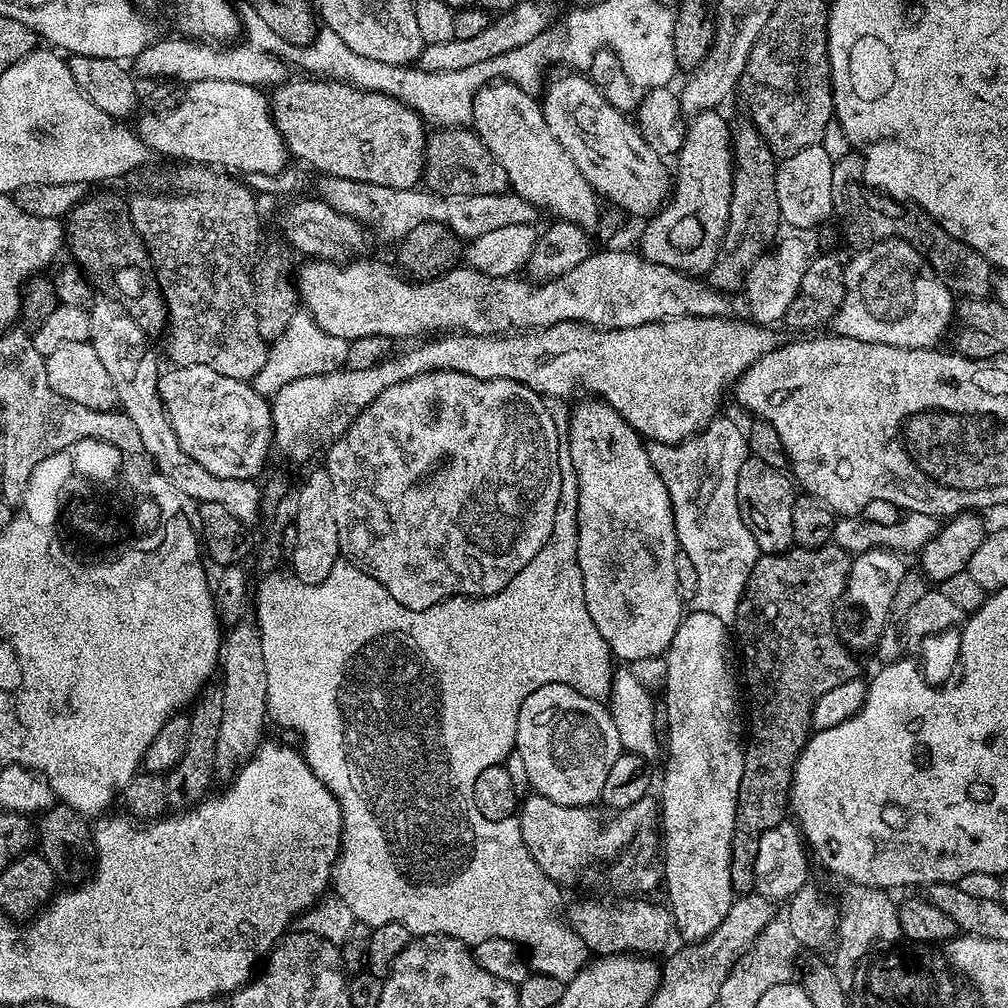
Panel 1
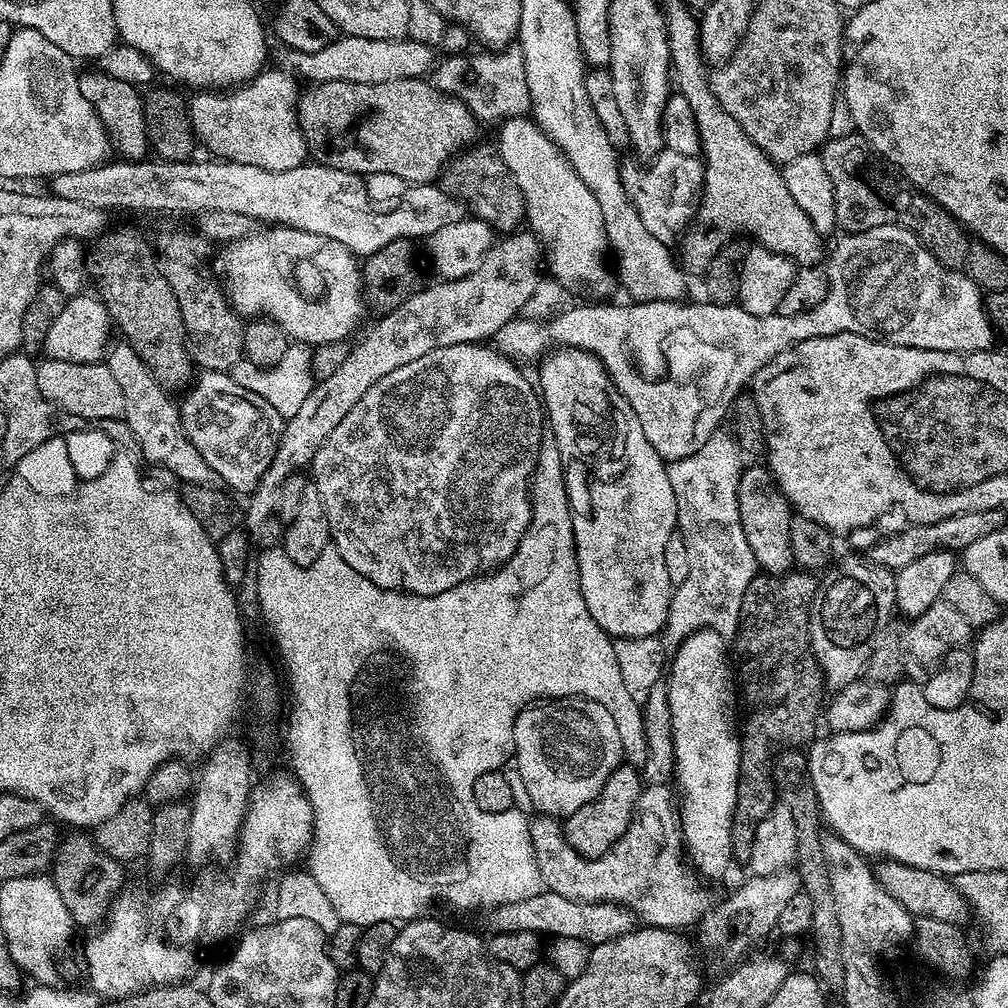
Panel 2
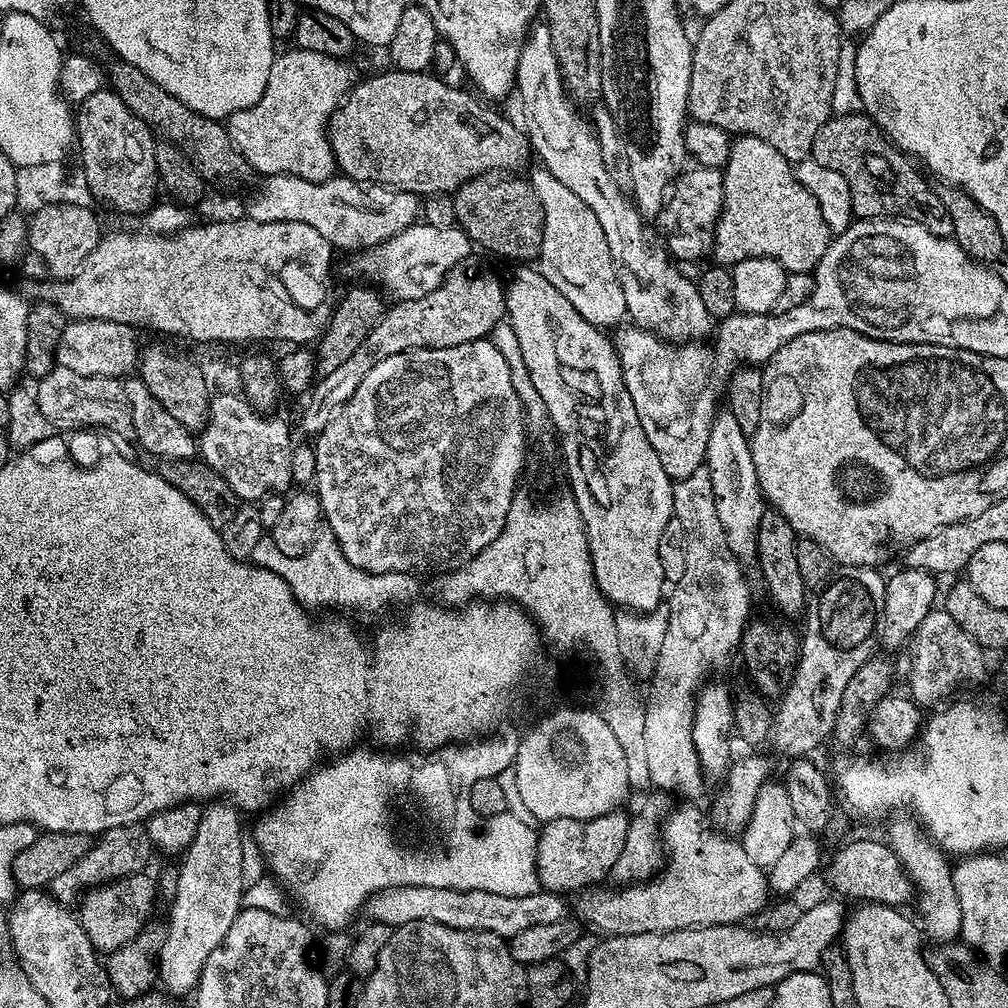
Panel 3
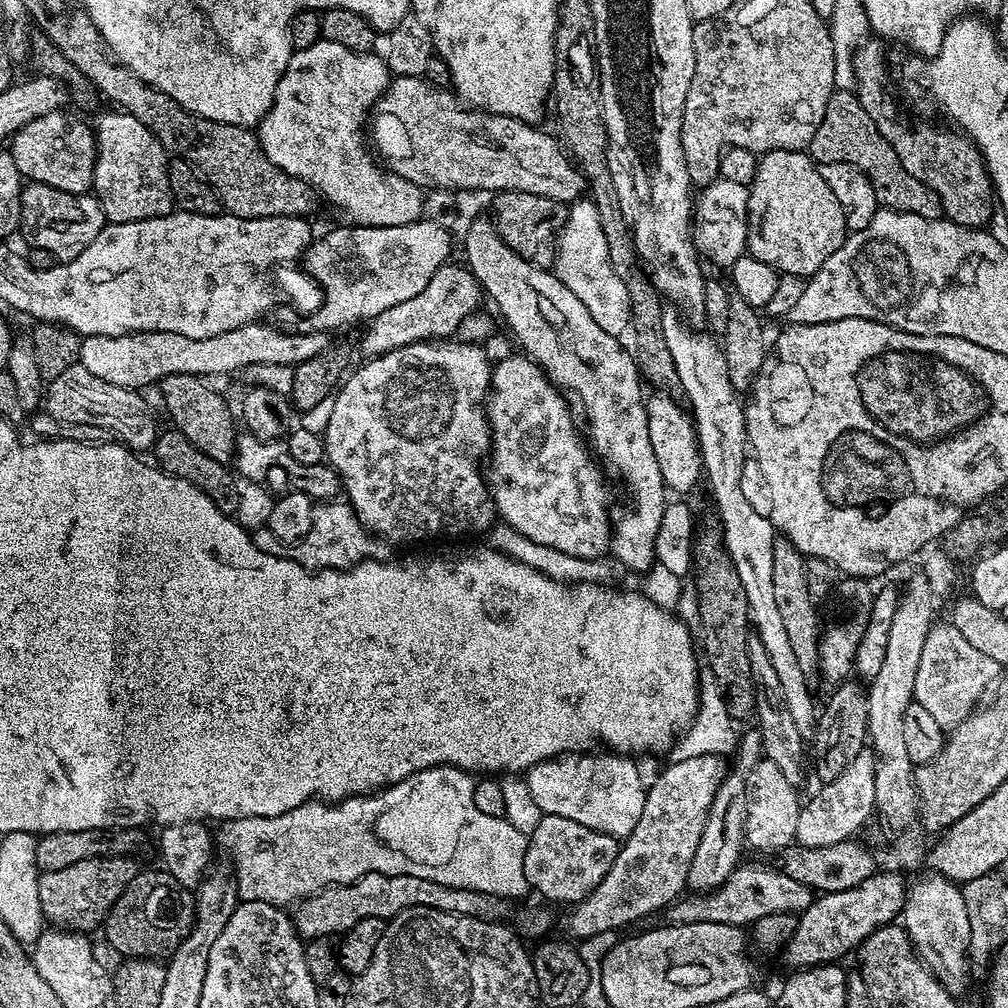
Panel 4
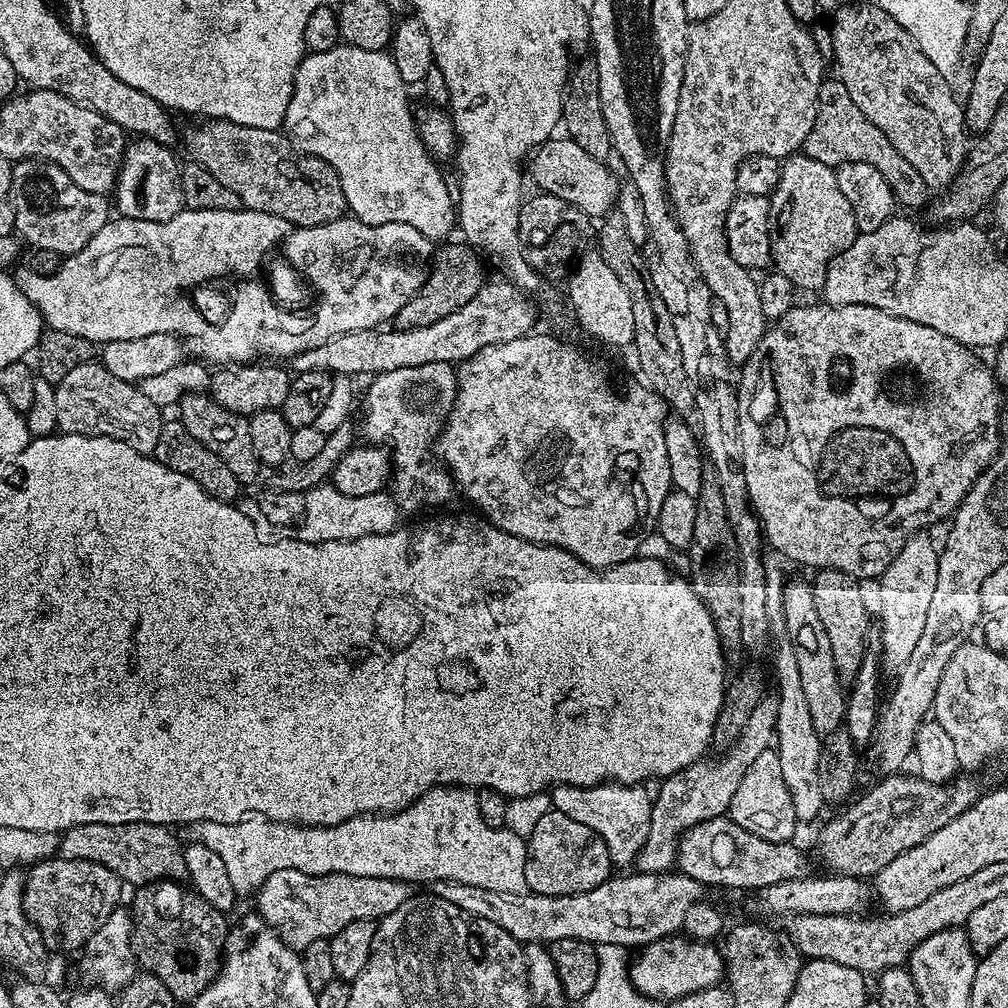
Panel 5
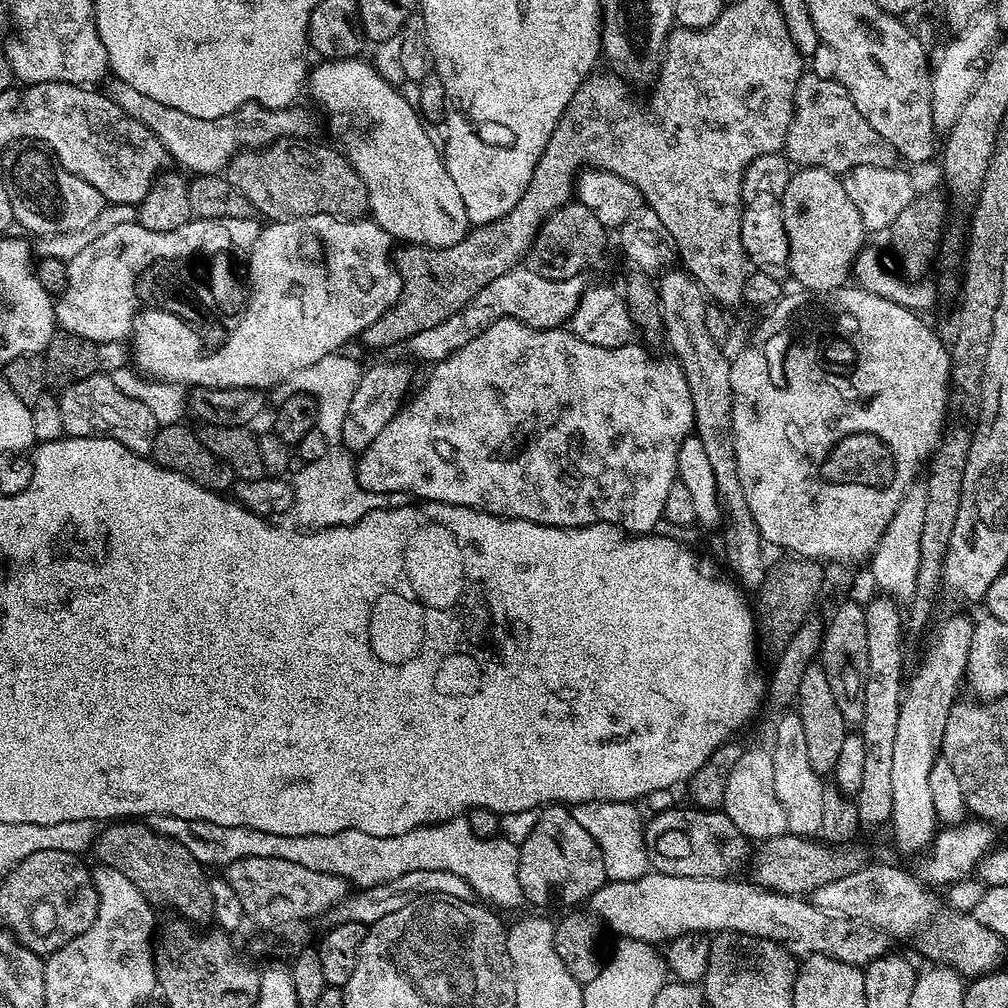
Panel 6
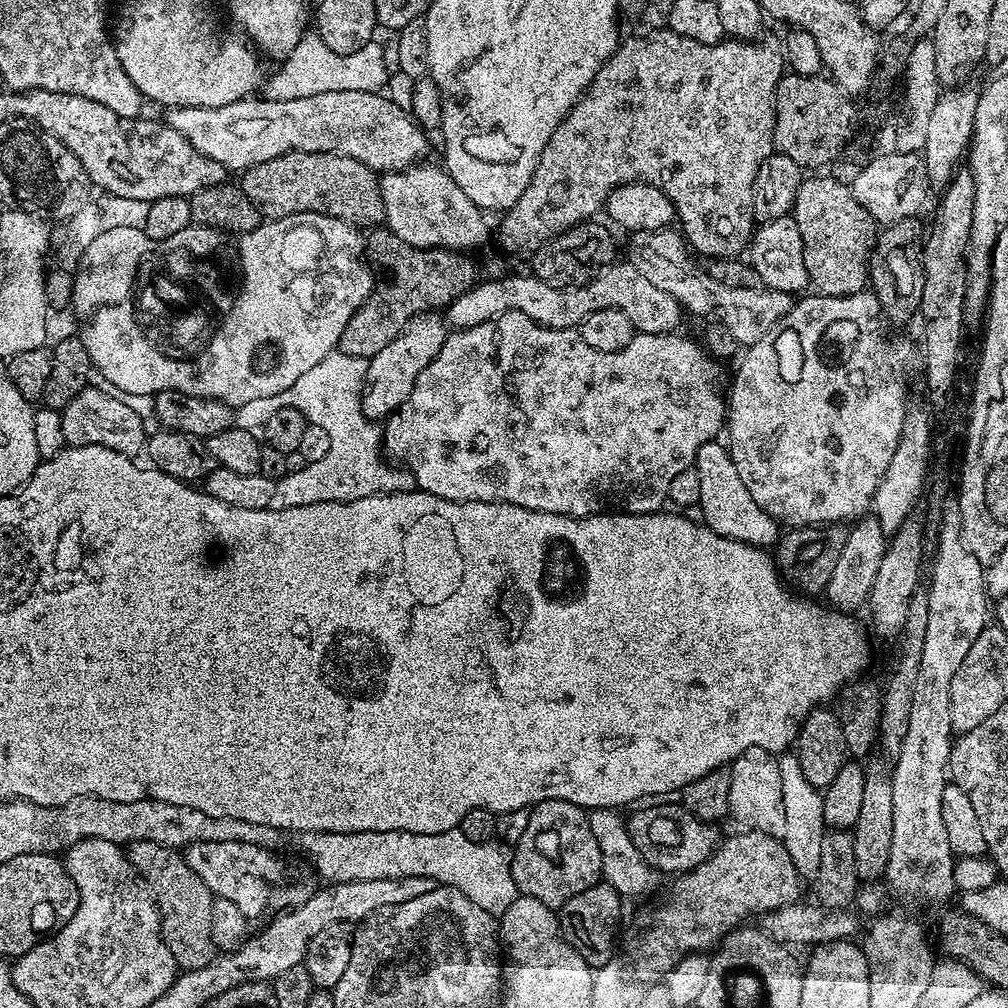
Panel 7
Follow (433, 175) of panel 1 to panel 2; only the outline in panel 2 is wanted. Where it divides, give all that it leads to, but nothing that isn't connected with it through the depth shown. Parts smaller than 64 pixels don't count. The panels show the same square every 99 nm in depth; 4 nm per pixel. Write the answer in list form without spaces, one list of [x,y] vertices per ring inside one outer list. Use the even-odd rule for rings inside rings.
[[[469,147],[453,156],[438,177],[439,187],[467,205],[475,219],[486,221],[497,233],[511,234],[525,223],[524,195],[518,190],[518,182],[514,182],[506,162],[502,162],[499,151],[480,147]]]

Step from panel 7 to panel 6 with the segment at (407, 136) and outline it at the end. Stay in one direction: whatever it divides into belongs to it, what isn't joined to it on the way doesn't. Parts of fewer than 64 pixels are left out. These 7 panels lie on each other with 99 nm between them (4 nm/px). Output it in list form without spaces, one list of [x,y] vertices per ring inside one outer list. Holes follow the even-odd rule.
[[[112,78],[107,84],[106,95],[123,112],[130,114],[134,122],[142,122],[142,126],[162,142],[173,161],[176,159],[182,167],[189,168],[189,173],[201,176],[223,173],[233,156],[241,150],[259,150],[276,140],[304,138],[312,128],[312,116],[301,106],[264,108],[261,104],[243,104],[237,112],[222,118],[190,118],[190,114],[182,114],[182,110],[174,110],[174,106],[138,94],[138,90],[126,86],[126,82]]]

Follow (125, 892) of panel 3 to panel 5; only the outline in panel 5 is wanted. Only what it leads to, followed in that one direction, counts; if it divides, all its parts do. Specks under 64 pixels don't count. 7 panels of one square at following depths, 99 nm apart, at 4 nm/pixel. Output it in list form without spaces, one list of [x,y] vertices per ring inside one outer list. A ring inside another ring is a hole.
[[[158,880],[154,884],[142,884],[135,889],[136,897],[130,903],[130,911],[132,914],[132,954],[136,957],[136,963],[141,969],[150,974],[154,974],[166,986],[166,990],[170,990],[172,999],[177,1002],[191,1002],[204,993],[214,981],[216,975],[220,973],[220,965],[224,954],[224,941],[228,939],[230,931],[230,920],[225,913],[214,910],[214,906],[210,906],[210,902],[206,902],[206,898],[202,898],[191,887],[185,886],[183,883],[175,880]]]

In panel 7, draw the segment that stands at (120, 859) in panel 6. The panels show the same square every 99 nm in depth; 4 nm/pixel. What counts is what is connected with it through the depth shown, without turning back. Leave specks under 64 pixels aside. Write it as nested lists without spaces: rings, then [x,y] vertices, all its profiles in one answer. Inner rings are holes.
[[[134,842],[126,848],[128,860],[156,900],[160,911],[160,933],[176,959],[177,969],[193,972],[209,964],[218,949],[212,937],[212,891],[186,866],[183,855],[175,848],[158,846],[158,842]]]

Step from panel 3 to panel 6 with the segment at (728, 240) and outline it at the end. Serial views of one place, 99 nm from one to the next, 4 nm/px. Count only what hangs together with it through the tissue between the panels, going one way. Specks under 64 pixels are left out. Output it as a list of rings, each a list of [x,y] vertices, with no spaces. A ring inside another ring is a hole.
[[[801,168],[793,171],[790,182],[786,186],[786,194],[782,194],[778,211],[786,226],[786,238],[790,242],[790,276],[797,280],[805,293],[829,292],[835,288],[845,287],[852,276],[852,268],[860,251],[866,247],[866,233],[862,214],[858,214],[854,202],[850,202],[850,194],[846,194],[844,181],[835,172],[824,168]]]

